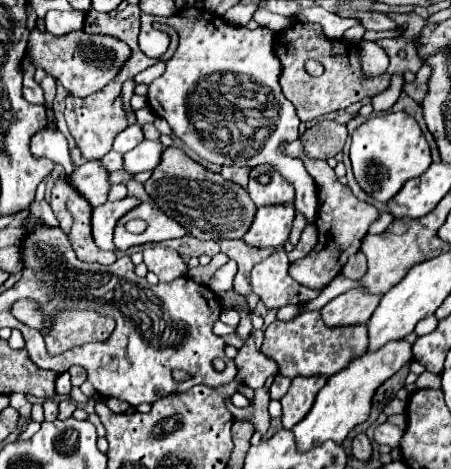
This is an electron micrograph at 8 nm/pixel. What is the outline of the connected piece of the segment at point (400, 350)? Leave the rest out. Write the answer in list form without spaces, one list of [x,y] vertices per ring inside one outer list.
[[[400,339],[400,341],[386,343],[382,349],[366,351],[358,359],[352,359],[346,369],[328,377],[328,383],[316,395],[316,401],[314,401],[314,407],[310,409],[310,413],[298,425],[292,427],[298,449],[308,451],[310,447],[316,447],[328,439],[342,443],[356,425],[360,425],[368,419],[370,409],[372,409],[372,397],[374,397],[376,389],[386,379],[390,379],[402,365],[406,365],[410,361],[412,361],[412,347],[406,339]]]

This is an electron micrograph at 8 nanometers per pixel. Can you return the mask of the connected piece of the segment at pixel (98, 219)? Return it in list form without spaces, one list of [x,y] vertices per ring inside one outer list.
[[[124,197],[120,201],[106,201],[104,205],[96,207],[92,211],[92,235],[94,241],[100,249],[106,251],[114,251],[114,243],[112,243],[112,233],[116,223],[120,221],[122,215],[126,215],[130,209],[134,209],[136,205],[140,205],[142,201],[138,197]]]

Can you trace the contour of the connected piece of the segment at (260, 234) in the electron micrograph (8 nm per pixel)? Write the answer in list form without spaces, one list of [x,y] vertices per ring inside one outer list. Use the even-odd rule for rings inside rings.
[[[294,203],[284,205],[264,205],[258,209],[250,231],[244,235],[244,241],[254,247],[280,247],[286,243],[296,209]]]

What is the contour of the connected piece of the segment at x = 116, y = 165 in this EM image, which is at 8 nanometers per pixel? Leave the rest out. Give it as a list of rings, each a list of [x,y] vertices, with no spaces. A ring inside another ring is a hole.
[[[110,151],[106,157],[102,157],[102,163],[106,165],[108,171],[118,171],[118,169],[124,169],[124,159],[122,159],[122,153],[116,153],[116,151]]]

